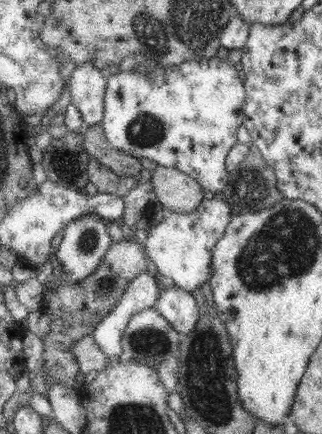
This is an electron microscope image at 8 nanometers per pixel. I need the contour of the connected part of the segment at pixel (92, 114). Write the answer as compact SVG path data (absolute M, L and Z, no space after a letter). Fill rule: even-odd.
M90 62L74 70L69 78L71 103L83 115L84 130L103 121L107 73L97 70Z

